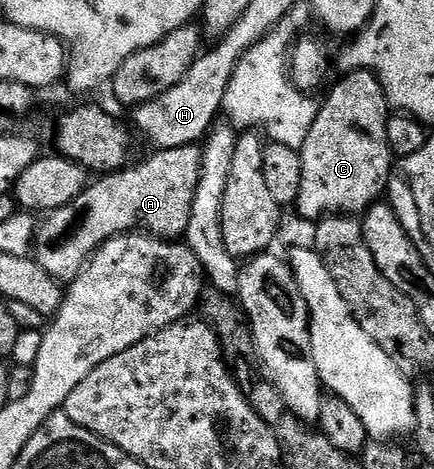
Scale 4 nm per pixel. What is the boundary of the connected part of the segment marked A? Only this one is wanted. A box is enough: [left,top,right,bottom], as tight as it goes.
[31,145,201,283]

